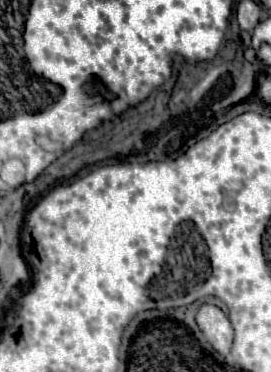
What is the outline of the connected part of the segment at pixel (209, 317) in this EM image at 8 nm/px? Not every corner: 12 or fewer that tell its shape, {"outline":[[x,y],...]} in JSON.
{"outline":[[202,304],[196,322],[206,340],[228,354],[232,324],[212,304]]}

